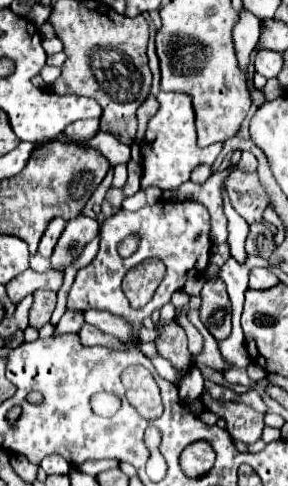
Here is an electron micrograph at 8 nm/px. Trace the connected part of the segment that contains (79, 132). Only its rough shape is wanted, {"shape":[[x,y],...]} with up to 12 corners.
{"shape":[[98,119],[68,125],[66,135],[84,141],[100,127]]}

